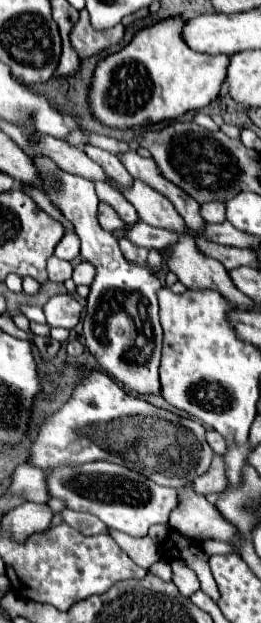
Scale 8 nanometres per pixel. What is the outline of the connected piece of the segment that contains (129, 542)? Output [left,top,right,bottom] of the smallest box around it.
[109,529,161,567]

